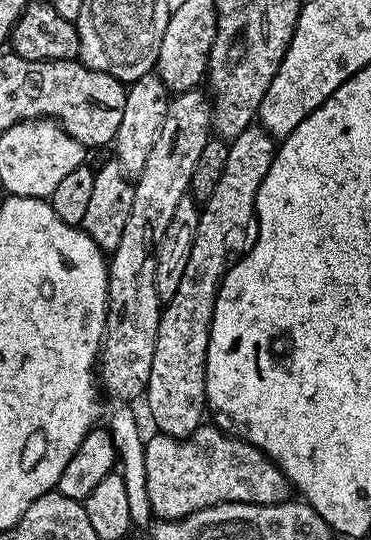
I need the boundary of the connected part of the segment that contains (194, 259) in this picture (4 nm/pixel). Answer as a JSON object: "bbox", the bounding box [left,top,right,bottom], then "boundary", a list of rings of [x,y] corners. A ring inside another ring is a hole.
{"bbox":[144,125,276,439],"boundary":[[[251,125],[232,140],[229,140],[228,161],[224,165],[224,173],[220,173],[220,181],[216,181],[216,189],[212,189],[212,197],[204,200],[204,206],[198,212],[196,237],[188,253],[188,266],[180,280],[180,286],[172,298],[165,300],[160,317],[160,329],[156,333],[156,353],[152,353],[152,373],[148,373],[148,385],[144,396],[144,404],[150,410],[150,419],[161,434],[173,439],[187,439],[188,436],[203,426],[202,414],[207,414],[206,401],[206,354],[210,340],[210,322],[216,305],[218,290],[226,269],[235,258],[234,246],[238,243],[238,235],[253,237],[258,233],[258,216],[254,213],[256,193],[260,193],[260,185],[264,177],[268,177],[268,169],[274,160],[276,140],[260,125]]]}

